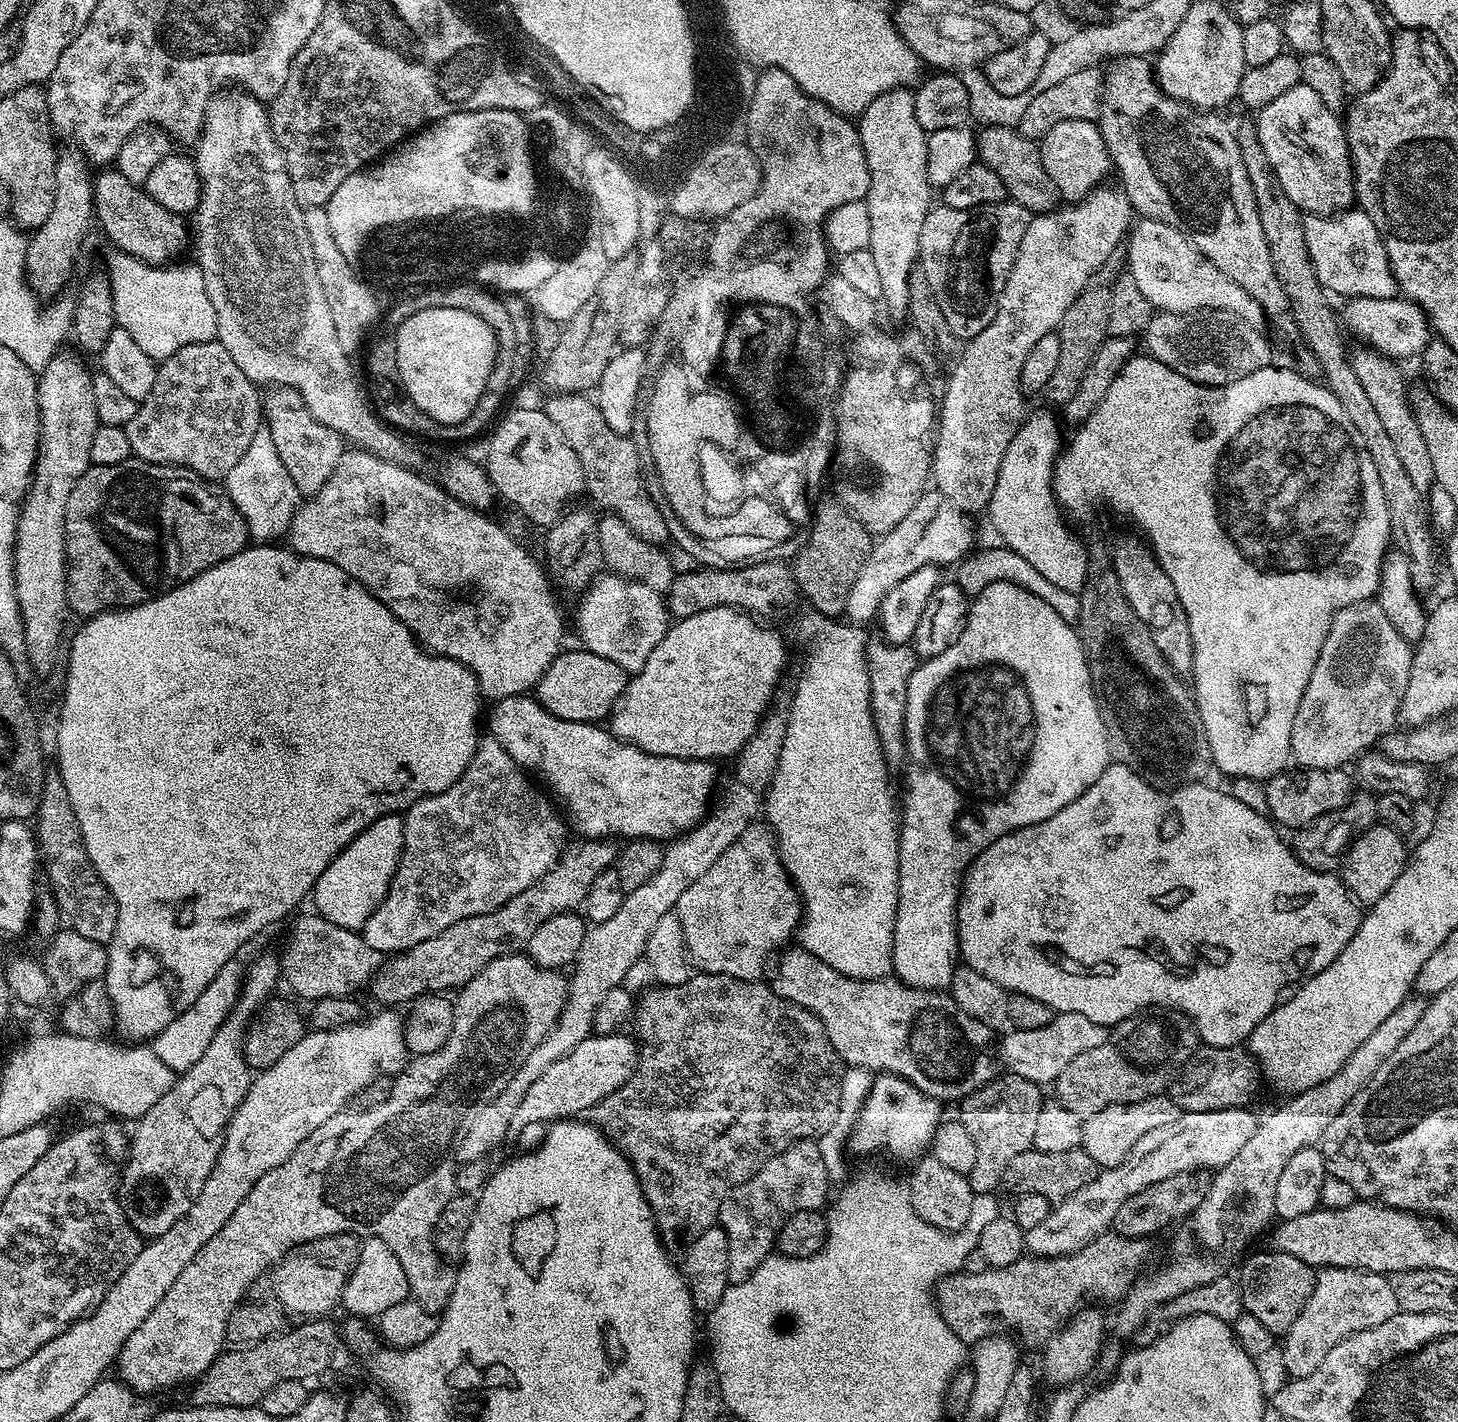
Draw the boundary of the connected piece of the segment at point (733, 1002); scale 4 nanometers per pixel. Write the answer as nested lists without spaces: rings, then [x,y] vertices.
[[[697,971],[686,982],[682,982],[682,986],[652,986],[640,997],[634,1008],[634,1036],[642,1045],[638,1052],[636,1068],[630,1079],[618,1086],[618,1090],[614,1090],[614,1094],[602,1098],[602,1102],[593,1106],[590,1120],[623,1156],[627,1156],[640,1188],[644,1191],[652,1217],[656,1220],[661,1244],[669,1256],[680,1258],[690,1246],[694,1246],[695,1240],[701,1234],[706,1234],[706,1230],[710,1230],[719,1221],[722,1202],[732,1189],[749,1180],[763,1164],[770,1162],[770,1158],[782,1154],[794,1142],[816,1140],[832,1129],[834,1122],[838,1122],[840,1113],[842,1078],[846,1065],[834,1050],[822,1022],[813,1012],[782,998],[767,983],[760,980],[739,980],[733,976]]]

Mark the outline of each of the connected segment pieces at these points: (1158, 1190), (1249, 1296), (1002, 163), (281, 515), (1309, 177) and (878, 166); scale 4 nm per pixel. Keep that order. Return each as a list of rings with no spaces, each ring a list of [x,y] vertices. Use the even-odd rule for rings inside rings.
[[[1201,1170],[1174,1174],[1174,1178],[1166,1178],[1163,1182],[1154,1182],[1154,1186],[1146,1186],[1146,1190],[1122,1202],[1118,1214],[1114,1214],[1112,1219],[1111,1231],[1118,1233],[1119,1236],[1142,1240],[1153,1238],[1152,1236],[1158,1235],[1159,1232],[1166,1231],[1171,1224],[1176,1224],[1179,1220],[1187,1221],[1192,1212],[1198,1210],[1202,1198],[1206,1198],[1209,1179],[1209,1173]]]
[[[1267,1251],[1256,1252],[1252,1257],[1249,1255],[1239,1265],[1238,1283],[1244,1311],[1258,1318],[1270,1332],[1283,1334],[1290,1330],[1290,1326],[1294,1326],[1294,1318],[1302,1314],[1302,1306],[1306,1306],[1306,1298],[1310,1298],[1314,1290],[1316,1272],[1309,1264],[1291,1254]]]
[[[997,124],[981,127],[976,138],[976,154],[979,163],[990,166],[990,170],[1002,178],[1002,186],[1011,203],[1021,204],[1033,214],[1051,212],[1061,203],[1060,191],[1050,182],[1046,166],[1042,166],[1039,143],[1026,138],[1015,127],[1003,128]]]
[[[267,430],[254,434],[254,442],[246,446],[246,454],[238,458],[234,470],[230,470],[222,484],[238,514],[242,514],[253,541],[276,542],[279,536],[281,539],[287,533],[292,515],[298,507],[298,493],[290,474],[286,474],[286,466],[282,466],[282,458],[278,458],[278,449]]]
[[[1295,84],[1286,94],[1274,98],[1274,102],[1255,113],[1254,127],[1256,137],[1266,154],[1266,162],[1272,167],[1273,174],[1281,190],[1290,198],[1294,207],[1301,213],[1314,216],[1331,216],[1349,211],[1356,199],[1356,187],[1352,184],[1352,156],[1348,152],[1348,139],[1344,125],[1337,113],[1327,108],[1317,91],[1310,86]]]
[[[911,87],[895,88],[886,94],[878,94],[878,98],[874,98],[874,102],[870,102],[870,106],[866,106],[866,110],[860,113],[858,117],[858,127],[860,130],[860,141],[862,142],[862,150],[866,154],[866,166],[870,170],[870,190],[866,197],[870,212],[870,240],[868,249],[870,254],[874,254],[874,263],[878,269],[882,285],[882,304],[888,307],[888,312],[896,320],[904,320],[908,315],[908,303],[910,302],[910,274],[912,269],[917,267],[920,258],[920,235],[922,234],[922,222],[926,222],[926,214],[928,209],[933,207],[932,192],[933,185],[928,182],[926,174],[926,146],[928,145],[928,137],[922,130],[922,126],[918,126],[918,118],[914,114],[914,92]]]

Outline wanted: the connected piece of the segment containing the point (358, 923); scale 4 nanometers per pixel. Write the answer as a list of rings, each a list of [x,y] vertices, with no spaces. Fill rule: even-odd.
[[[393,814],[378,818],[362,834],[358,834],[343,850],[322,870],[318,882],[313,886],[310,900],[316,903],[315,911],[323,918],[334,922],[334,926],[363,929],[364,923],[374,914],[374,910],[386,898],[390,882],[396,873],[396,867],[404,845],[403,815]]]

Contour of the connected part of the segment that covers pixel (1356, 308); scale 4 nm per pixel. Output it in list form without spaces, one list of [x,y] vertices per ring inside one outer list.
[[[1395,296],[1390,299],[1351,297],[1340,312],[1343,327],[1364,339],[1369,347],[1397,362],[1421,355],[1430,341],[1431,325],[1425,312],[1411,300]]]

